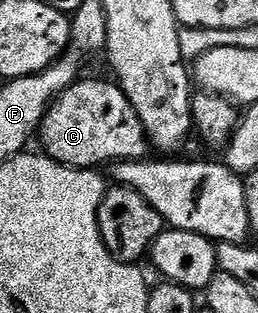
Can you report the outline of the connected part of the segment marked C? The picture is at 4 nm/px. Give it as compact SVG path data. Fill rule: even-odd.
M81 77L68 90L63 91L52 103L46 117L40 122L38 143L41 143L43 154L67 167L83 167L100 169L113 161L121 163L131 159L142 159L149 154L150 144L144 133L142 121L138 121L138 113L130 105L126 93L115 82L107 83L104 79L87 79Z

